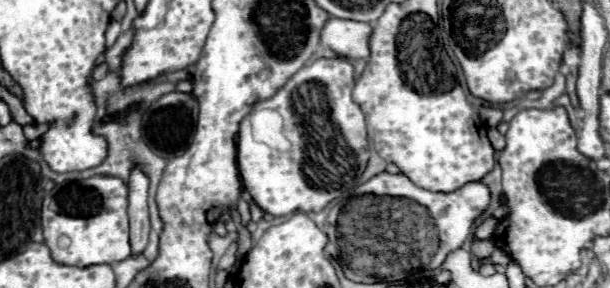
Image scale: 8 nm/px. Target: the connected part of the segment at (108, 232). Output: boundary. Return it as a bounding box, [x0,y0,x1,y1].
[41,174,131,268]

